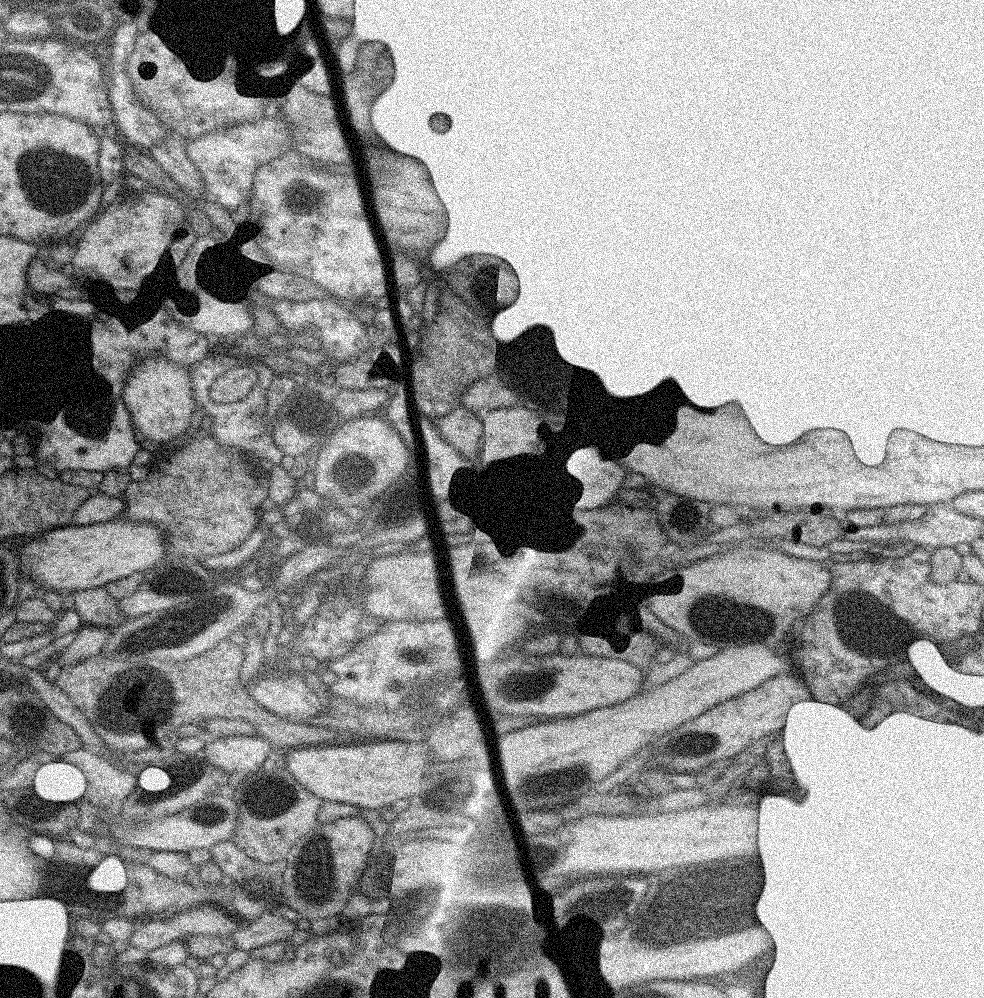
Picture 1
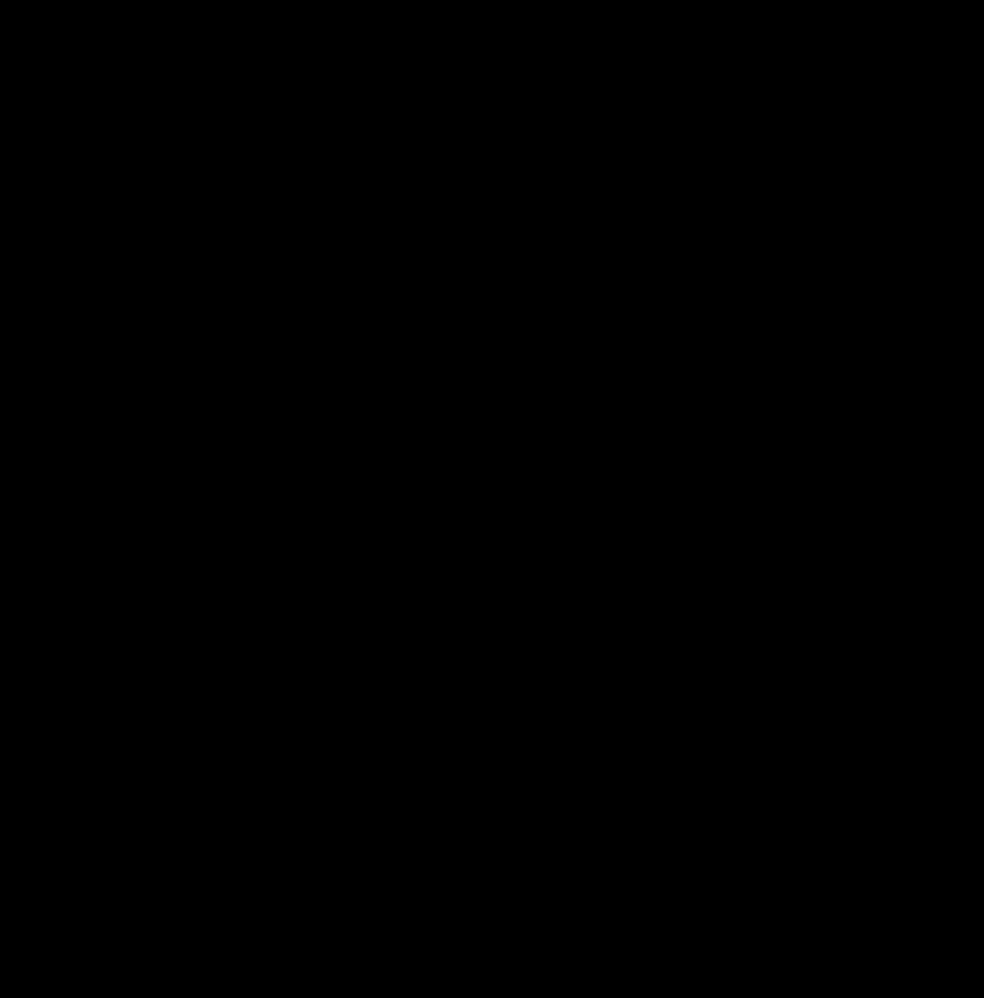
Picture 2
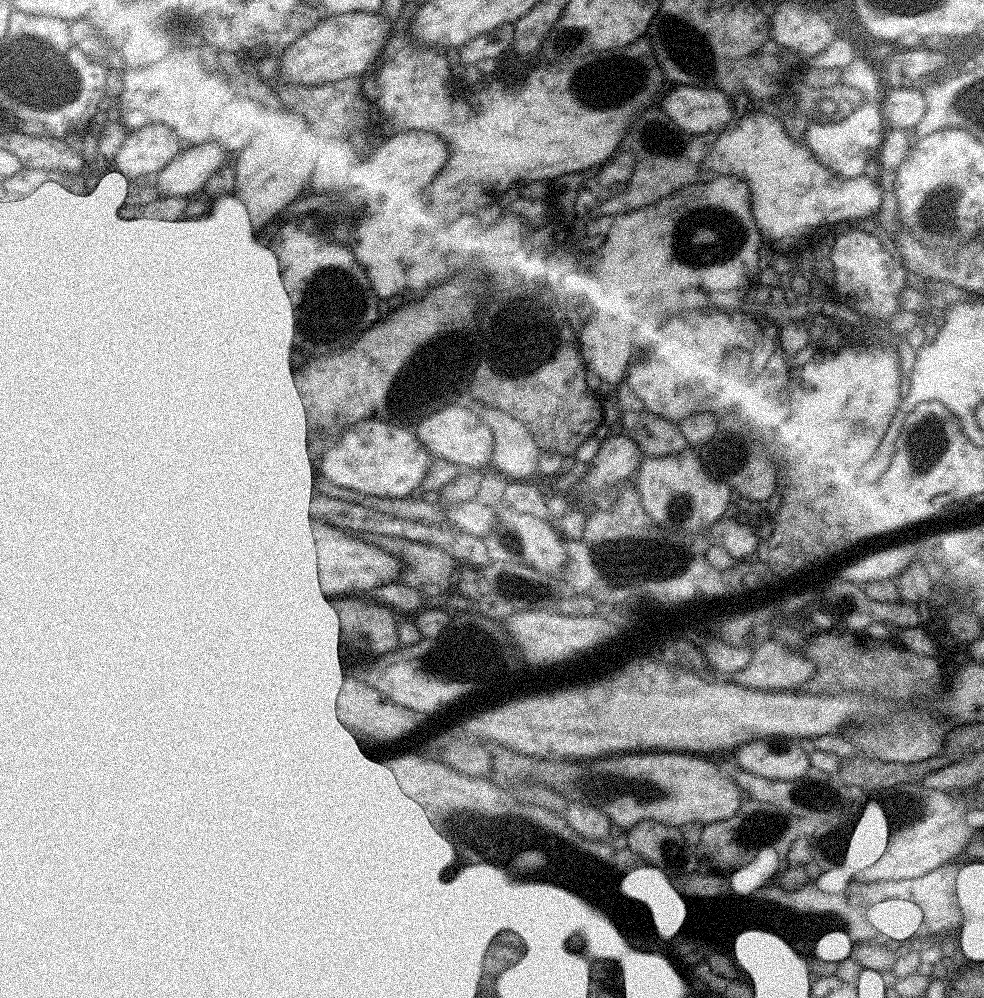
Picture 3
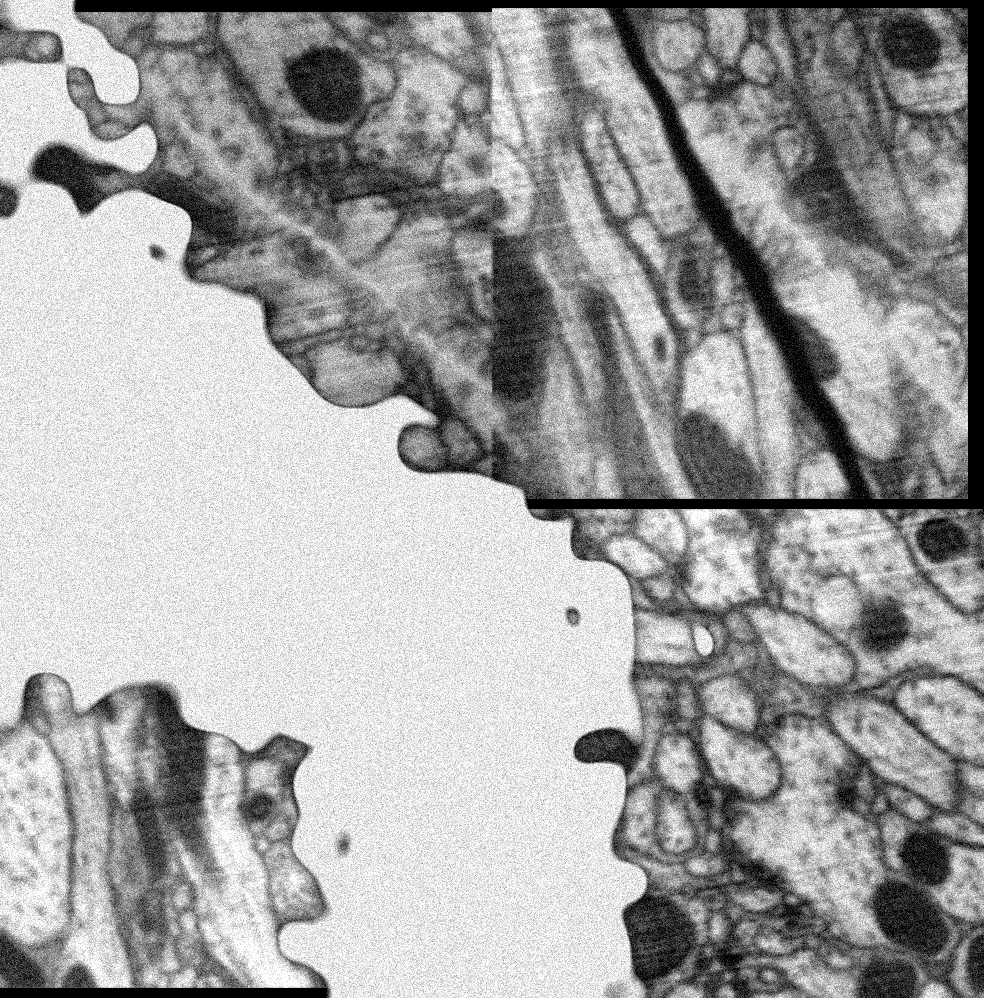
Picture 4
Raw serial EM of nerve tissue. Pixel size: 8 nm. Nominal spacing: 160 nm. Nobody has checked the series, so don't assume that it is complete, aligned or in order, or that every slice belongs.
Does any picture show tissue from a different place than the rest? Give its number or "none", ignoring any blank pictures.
none

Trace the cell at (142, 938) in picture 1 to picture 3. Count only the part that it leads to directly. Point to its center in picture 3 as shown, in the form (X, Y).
(876, 959)

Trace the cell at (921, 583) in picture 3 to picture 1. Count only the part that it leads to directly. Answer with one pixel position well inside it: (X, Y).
(96, 609)

